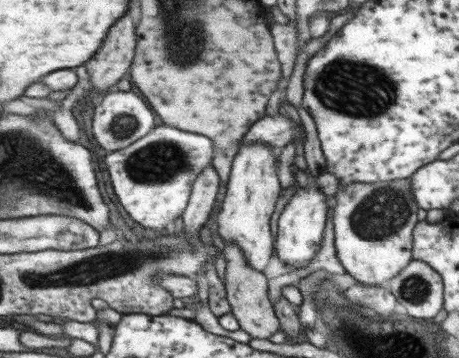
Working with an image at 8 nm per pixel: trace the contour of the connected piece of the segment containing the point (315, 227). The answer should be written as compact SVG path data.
M309 178L305 188L296 186L295 193L291 196L288 203L283 207L283 211L277 219L277 236L275 247L277 258L281 263L292 266L293 269L306 267L315 253L319 250L321 238L323 238L323 224L325 224L325 214L327 196L323 196L315 186L315 182Z

